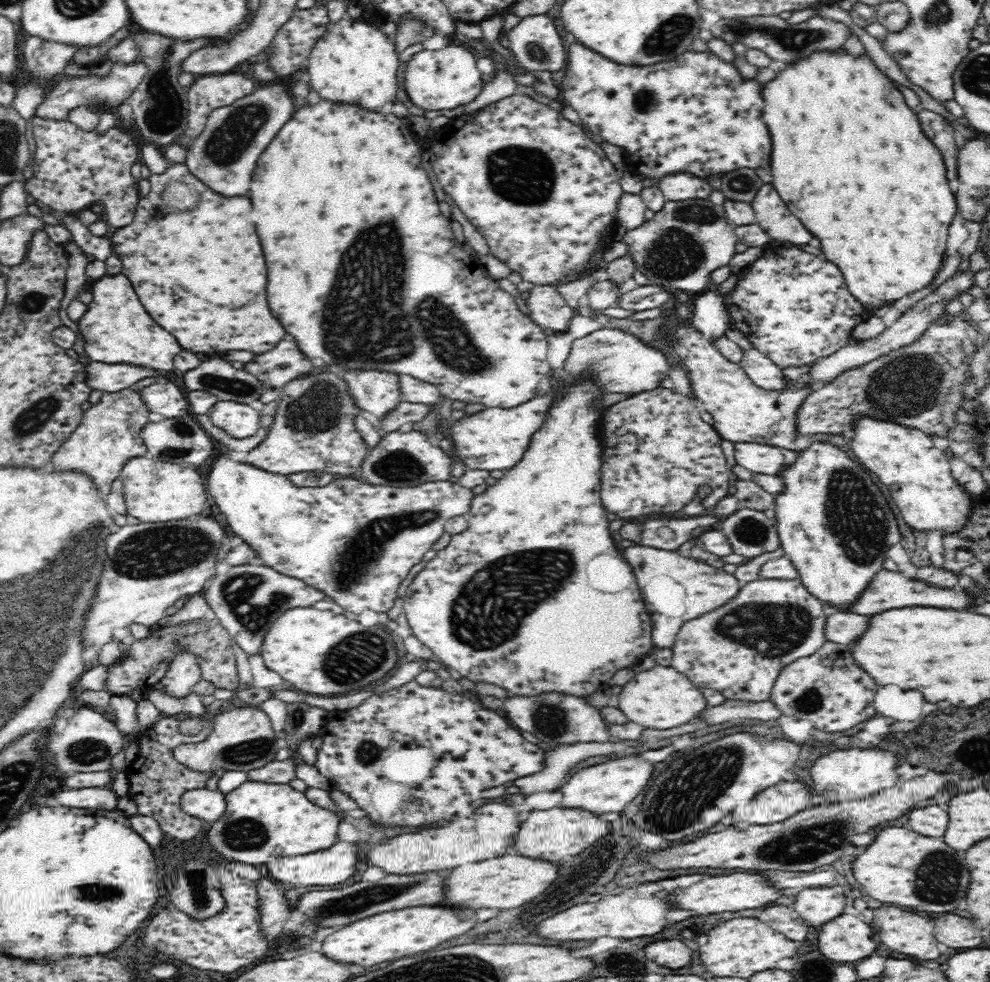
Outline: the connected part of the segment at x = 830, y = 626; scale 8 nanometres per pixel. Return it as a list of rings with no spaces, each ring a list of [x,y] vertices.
[[[828,611],[824,636],[836,644],[852,644],[856,636],[862,636],[862,630],[868,628],[868,616],[846,611]]]

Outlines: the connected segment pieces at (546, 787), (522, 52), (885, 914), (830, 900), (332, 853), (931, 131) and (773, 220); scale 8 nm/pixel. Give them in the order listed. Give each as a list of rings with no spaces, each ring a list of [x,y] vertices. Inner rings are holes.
[[[612,740],[554,745],[554,748],[544,750],[544,765],[538,772],[521,777],[511,784],[518,786],[524,798],[535,792],[554,791],[560,786],[560,782],[568,779],[568,771],[582,760],[614,752],[614,744],[610,742]]]
[[[534,14],[534,16],[524,16],[520,22],[502,34],[505,45],[512,50],[519,67],[529,71],[562,70],[566,66],[567,50],[562,45],[562,38],[556,30],[548,14]]]
[[[882,906],[874,910],[872,928],[882,944],[894,952],[922,960],[934,960],[940,956],[938,940],[934,938],[934,922],[924,916],[904,912],[896,906]]]
[[[806,888],[798,894],[794,910],[812,926],[822,926],[832,918],[844,914],[844,888]]]
[[[336,841],[332,848],[312,854],[304,854],[304,856],[292,856],[292,858],[282,858],[282,860],[274,860],[268,862],[261,868],[266,868],[268,876],[280,880],[280,884],[290,882],[290,884],[302,884],[302,886],[329,886],[341,884],[346,878],[350,878],[356,870],[356,862],[358,862],[358,847],[356,843]],[[292,872],[292,874],[290,874]]]
[[[924,108],[918,111],[918,122],[924,134],[928,136],[928,140],[932,140],[932,144],[938,147],[944,165],[946,165],[947,179],[954,180],[957,178],[956,152],[958,152],[952,133],[955,126],[946,117]]]
[[[764,183],[751,202],[758,223],[773,242],[808,244],[812,233],[792,214],[772,183]]]

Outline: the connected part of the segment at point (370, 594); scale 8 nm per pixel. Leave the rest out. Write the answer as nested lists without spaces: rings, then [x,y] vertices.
[[[218,456],[206,485],[232,532],[253,549],[264,566],[322,590],[346,612],[357,615],[365,610],[387,613],[396,602],[400,582],[440,538],[440,526],[453,516],[464,516],[475,497],[472,489],[450,481],[400,487],[370,484],[361,478],[345,476],[316,488],[299,487],[285,475],[236,463],[226,456]]]

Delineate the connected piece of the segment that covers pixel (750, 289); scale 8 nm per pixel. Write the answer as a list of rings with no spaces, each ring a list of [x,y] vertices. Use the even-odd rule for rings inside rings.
[[[773,246],[765,248],[765,252],[761,257],[758,257],[752,264],[738,273],[738,282],[736,282],[736,285],[728,293],[725,293],[723,297],[723,302],[727,306],[727,310],[729,310],[728,315],[730,315],[730,326],[732,326],[732,329],[740,331],[740,333],[744,335],[744,338],[750,341],[752,347],[763,352],[768,359],[772,359],[772,362],[781,369],[788,368],[788,366],[810,366],[818,359],[823,359],[824,357],[834,354],[834,352],[840,350],[840,348],[851,345],[854,342],[852,337],[854,328],[870,316],[867,310],[862,307],[862,304],[848,291],[843,273],[836,267],[836,264],[822,259],[820,255],[812,255],[796,247],[786,248],[784,246]]]

